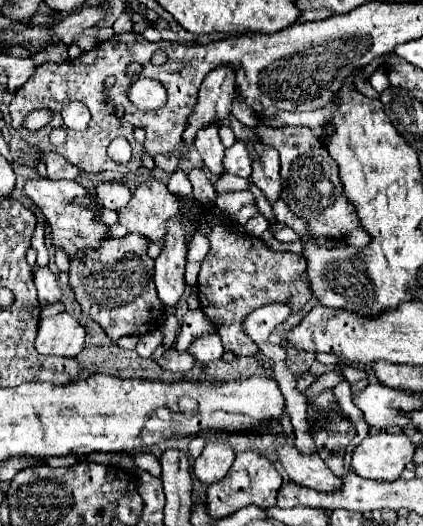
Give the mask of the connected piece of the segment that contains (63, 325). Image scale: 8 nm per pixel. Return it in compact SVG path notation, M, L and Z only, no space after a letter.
M68 312L42 318L36 336L38 354L76 358L84 348L84 328Z

